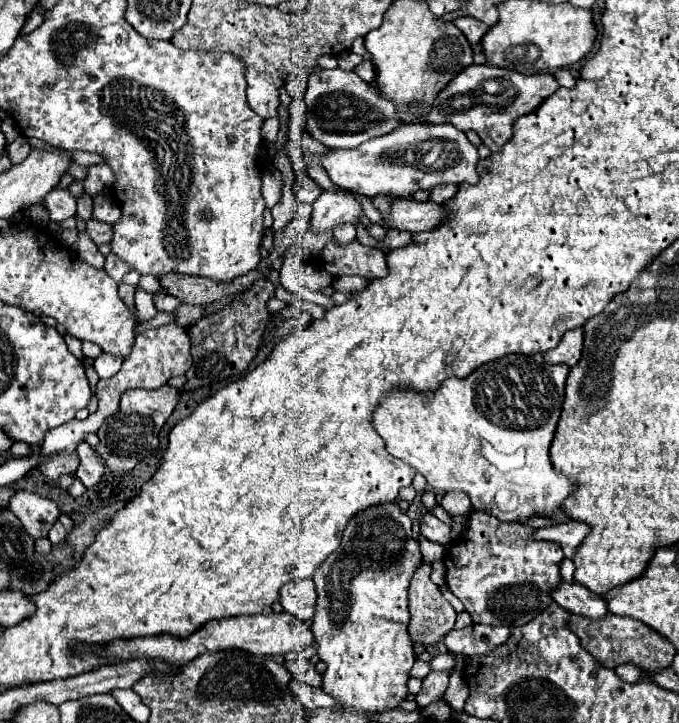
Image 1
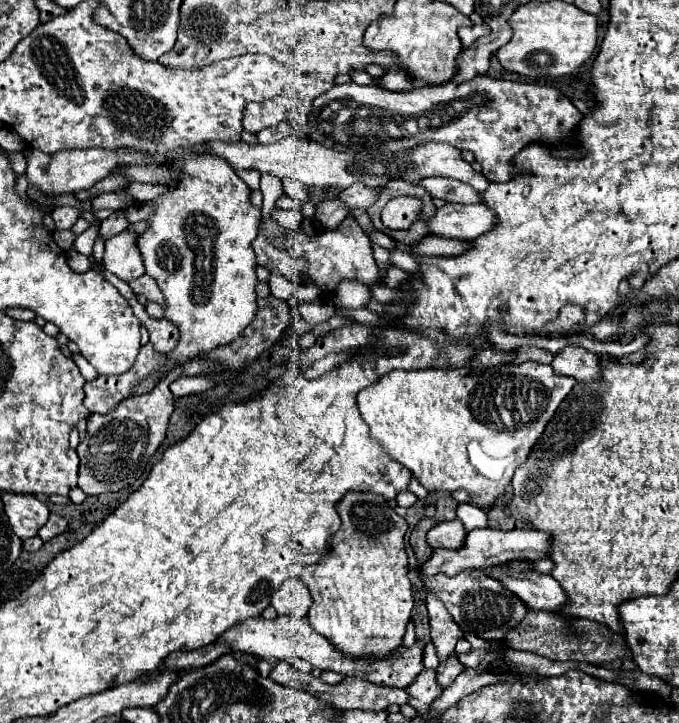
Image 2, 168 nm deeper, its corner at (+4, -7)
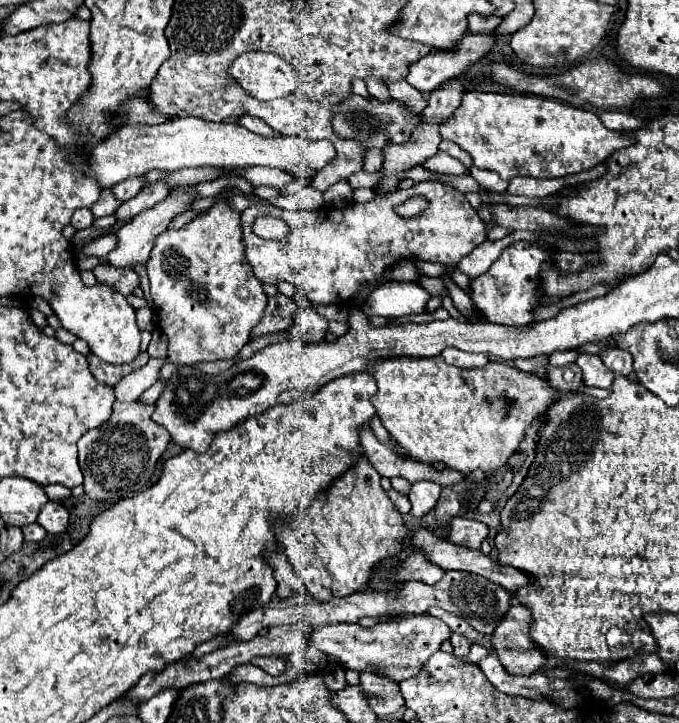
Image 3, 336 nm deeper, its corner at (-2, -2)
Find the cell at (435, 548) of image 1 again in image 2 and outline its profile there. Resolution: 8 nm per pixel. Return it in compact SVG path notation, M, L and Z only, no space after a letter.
M463 503L457 507L457 517L463 523L467 531L473 531L477 527L487 527L487 515L479 507L473 507L469 503Z

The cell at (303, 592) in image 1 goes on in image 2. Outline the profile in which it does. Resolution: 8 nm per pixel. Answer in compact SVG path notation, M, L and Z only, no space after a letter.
M299 577L287 579L271 597L271 605L279 615L291 615L303 619L307 617L307 611L311 607L311 593Z

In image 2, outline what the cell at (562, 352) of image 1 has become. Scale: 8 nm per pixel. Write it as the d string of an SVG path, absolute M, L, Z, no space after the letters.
M579 345L563 347L551 361L551 367L557 375L567 375L577 381L599 379L599 357Z

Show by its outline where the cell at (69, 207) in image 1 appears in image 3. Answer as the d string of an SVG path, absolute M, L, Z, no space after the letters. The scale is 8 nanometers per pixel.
M79 208L79 210L75 210L75 214L73 214L73 218L71 218L71 226L73 226L75 230L85 230L85 228L89 228L91 224L93 224L93 214L91 214L89 208Z

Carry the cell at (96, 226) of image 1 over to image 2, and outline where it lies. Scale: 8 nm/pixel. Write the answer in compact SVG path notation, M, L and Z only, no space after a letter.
M119 211L119 213L113 213L109 219L101 221L101 225L99 225L99 237L107 241L107 239L115 237L117 233L125 231L125 229L127 229L127 225L129 225L129 221L125 219L123 211Z

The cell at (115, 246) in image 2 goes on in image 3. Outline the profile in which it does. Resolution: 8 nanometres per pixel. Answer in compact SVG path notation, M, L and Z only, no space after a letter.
M177 186L163 202L159 202L157 206L153 206L153 208L149 208L149 210L137 214L137 218L133 218L129 224L125 224L125 226L117 232L119 246L117 246L113 252L109 252L109 256L107 256L109 264L121 266L121 268L133 266L133 264L145 264L145 262L149 260L151 248L153 248L153 244L155 244L155 238L167 230L169 222L171 222L177 214L187 212L193 202L195 202L195 194L193 194L189 188Z

